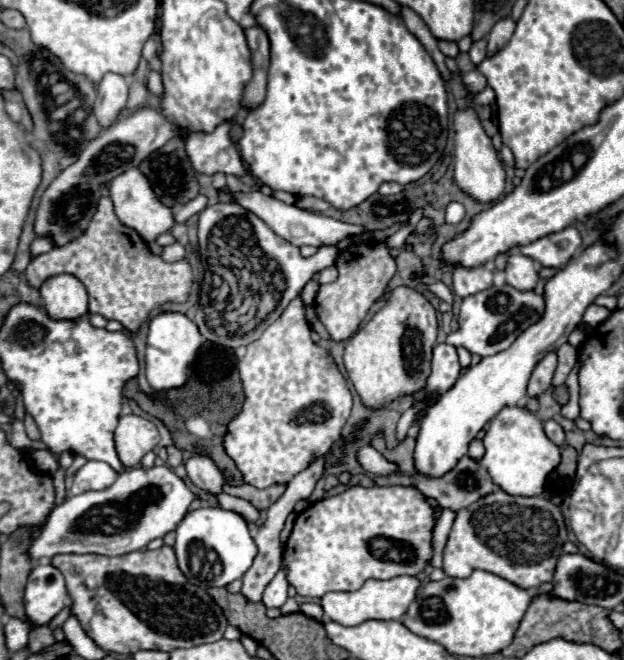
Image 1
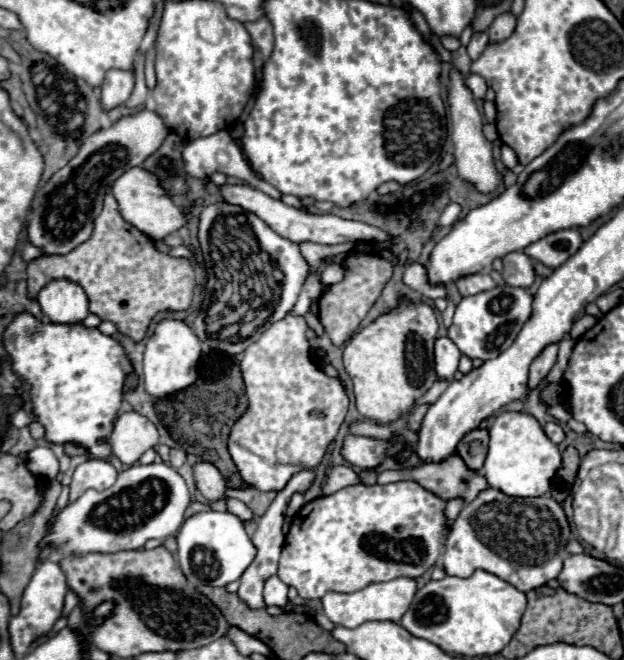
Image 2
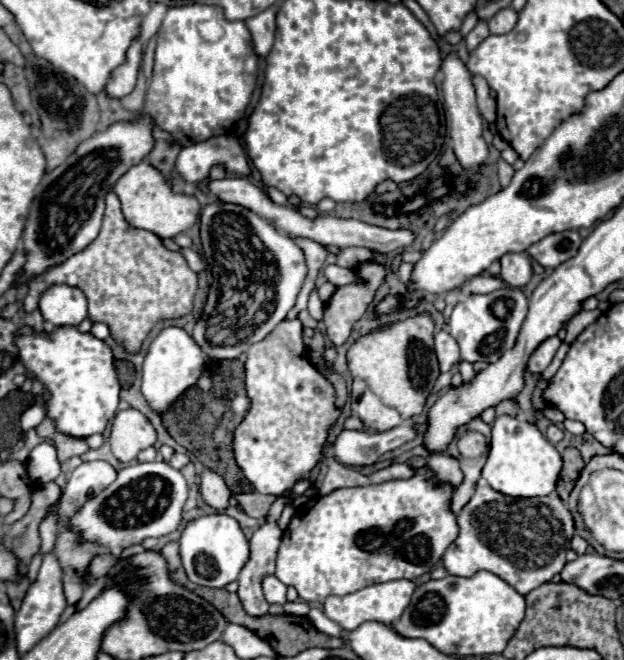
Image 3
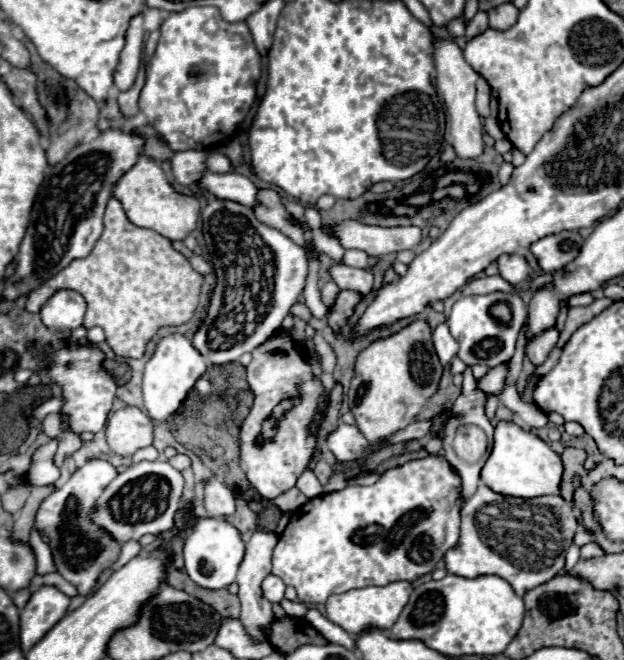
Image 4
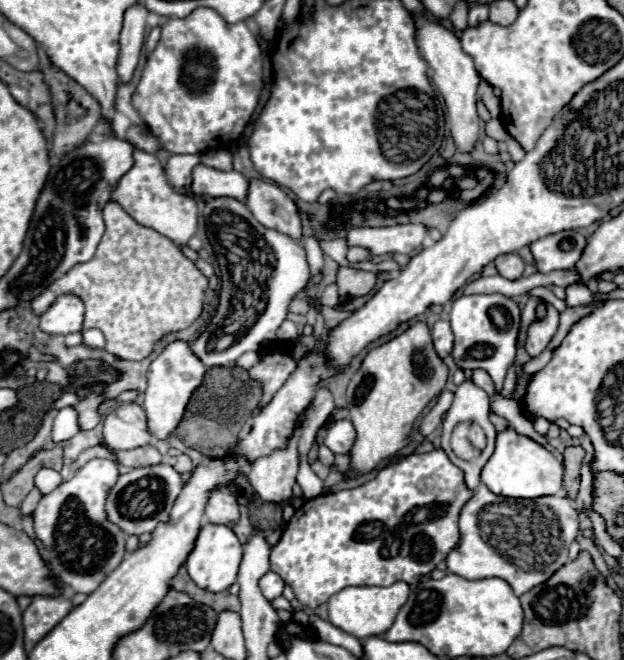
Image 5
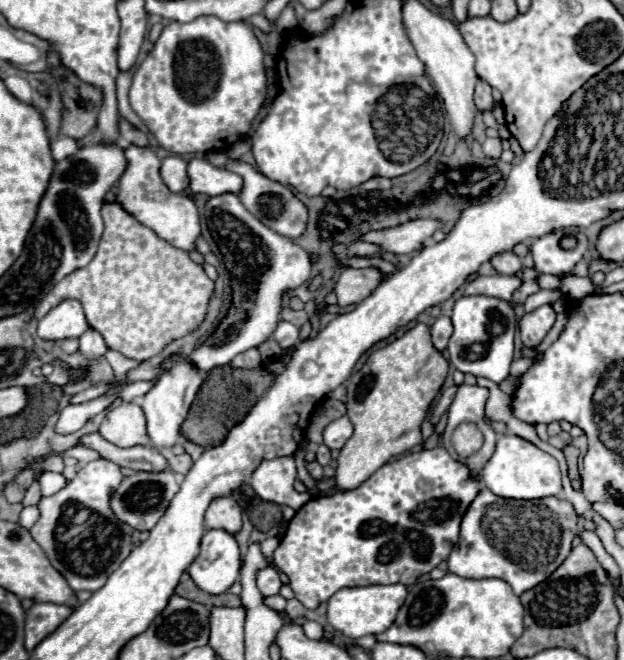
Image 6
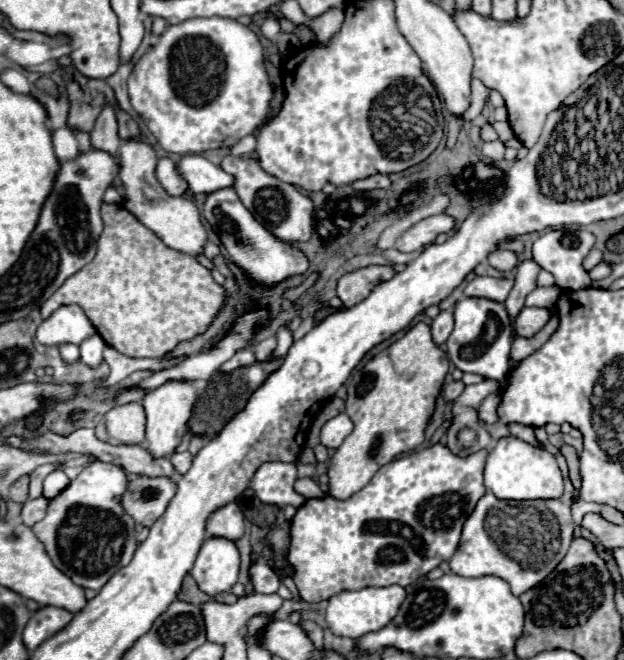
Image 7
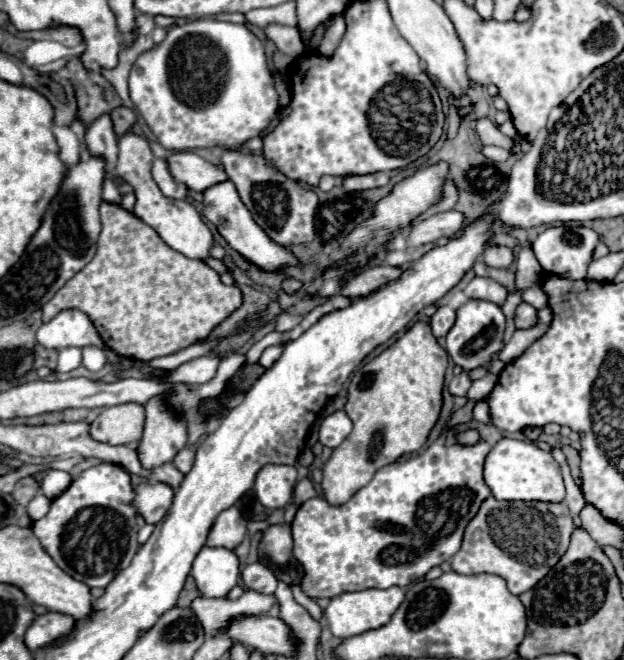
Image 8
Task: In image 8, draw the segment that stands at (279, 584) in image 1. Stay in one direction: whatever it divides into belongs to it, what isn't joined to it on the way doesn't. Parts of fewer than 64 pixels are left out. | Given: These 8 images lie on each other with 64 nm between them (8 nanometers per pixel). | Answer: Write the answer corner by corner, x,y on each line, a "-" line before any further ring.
254,562
254,564
248,564
244,570
242,570
242,580
244,580
244,586
248,590
256,590
260,594
274,594
276,590
276,576
260,562

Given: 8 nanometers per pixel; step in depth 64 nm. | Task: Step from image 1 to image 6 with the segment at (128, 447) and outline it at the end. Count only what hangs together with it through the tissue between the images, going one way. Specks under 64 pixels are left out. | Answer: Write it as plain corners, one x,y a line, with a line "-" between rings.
122,402
120,406
112,408
104,422
100,424
100,436
120,448
148,444
146,434
146,418
136,402

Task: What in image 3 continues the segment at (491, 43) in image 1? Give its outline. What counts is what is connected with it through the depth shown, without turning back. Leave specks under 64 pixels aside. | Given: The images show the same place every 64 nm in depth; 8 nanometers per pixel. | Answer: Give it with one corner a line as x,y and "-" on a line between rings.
502,8
500,12
496,12
496,16
492,16
492,20
488,20
488,26
492,34
506,34
516,26
516,22
518,12
514,8

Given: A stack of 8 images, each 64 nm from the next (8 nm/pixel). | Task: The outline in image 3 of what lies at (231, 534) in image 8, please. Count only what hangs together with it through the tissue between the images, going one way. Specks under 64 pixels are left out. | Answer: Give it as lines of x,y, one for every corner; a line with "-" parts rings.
204,470
204,472
202,472
200,492
202,492
202,496
204,496
204,502
206,502
210,508
218,510
218,512
226,510
228,504
230,504
230,496
232,496
232,494
230,494
230,490
228,490
224,478
222,478
220,474
212,472
212,470

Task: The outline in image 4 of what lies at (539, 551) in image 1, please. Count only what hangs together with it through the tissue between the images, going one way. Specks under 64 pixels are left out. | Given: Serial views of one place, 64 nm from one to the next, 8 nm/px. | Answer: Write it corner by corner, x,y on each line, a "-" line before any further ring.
480,484
476,494
464,502
460,518
460,540
444,556
446,570
462,578
478,578
486,574
500,576
514,588
518,596
524,596
528,590
552,580
564,570
564,556
578,528
578,520
572,512
570,502
566,502
560,494
538,496
536,500
520,500
512,496
500,496
492,492
486,484

